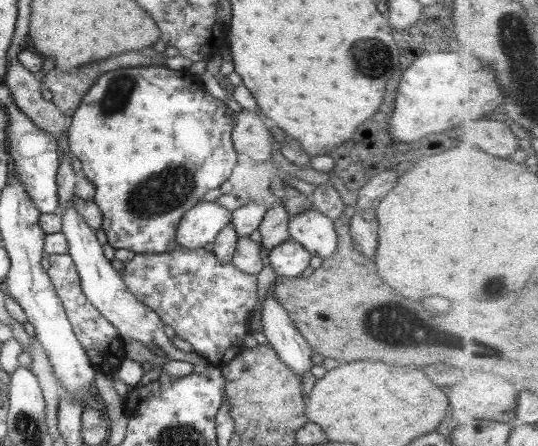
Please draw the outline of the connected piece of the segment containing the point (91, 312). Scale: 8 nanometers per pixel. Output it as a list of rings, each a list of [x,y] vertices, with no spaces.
[[[67,253],[63,255],[49,255],[48,261],[50,267],[48,267],[45,272],[48,274],[55,294],[61,301],[75,338],[80,342],[82,349],[85,351],[86,357],[88,357],[93,367],[100,373],[111,377],[114,391],[124,399],[134,387],[122,383],[117,376],[117,367],[120,367],[122,360],[125,358],[124,348],[122,347],[123,342],[120,339],[119,333],[114,329],[114,327],[112,327],[111,323],[108,323],[107,319],[104,319],[98,313],[97,309],[92,307],[91,303],[88,303],[88,300],[84,297],[84,294],[81,292],[76,268]]]

